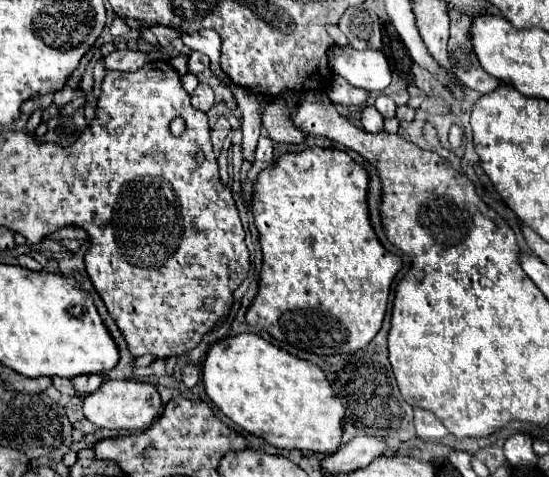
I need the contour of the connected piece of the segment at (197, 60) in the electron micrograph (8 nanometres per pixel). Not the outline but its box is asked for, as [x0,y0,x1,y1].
[189,53,209,73]

